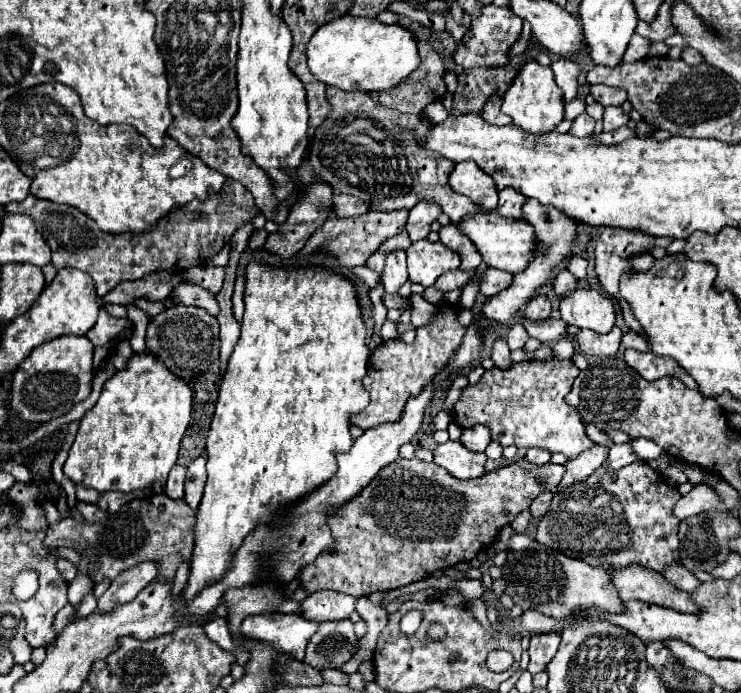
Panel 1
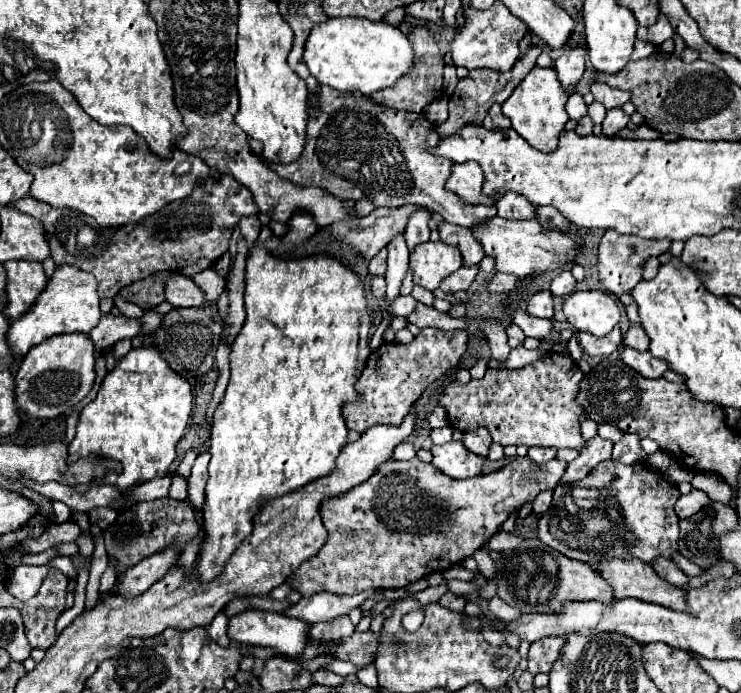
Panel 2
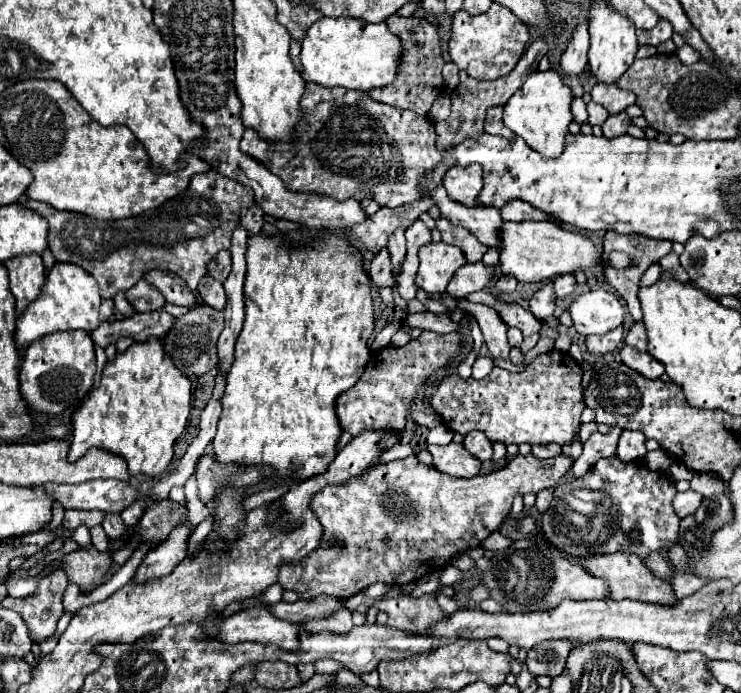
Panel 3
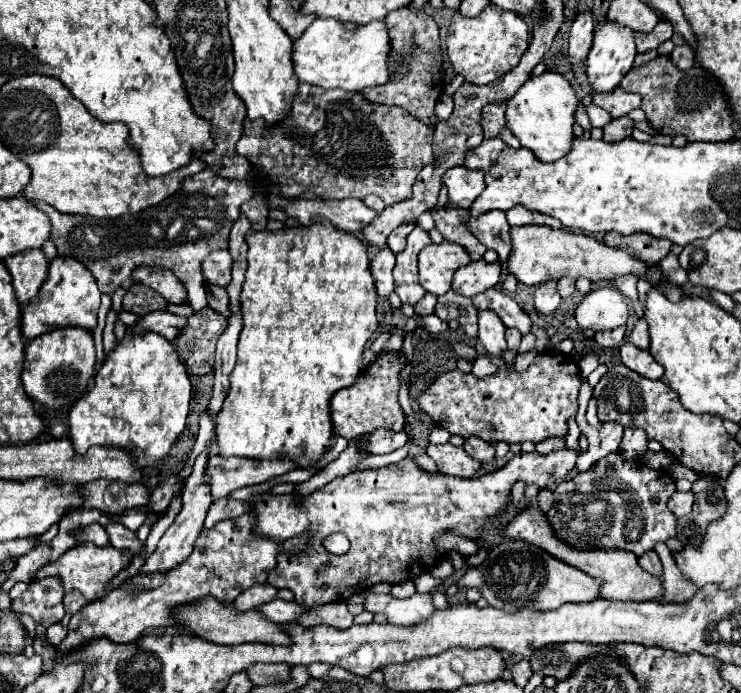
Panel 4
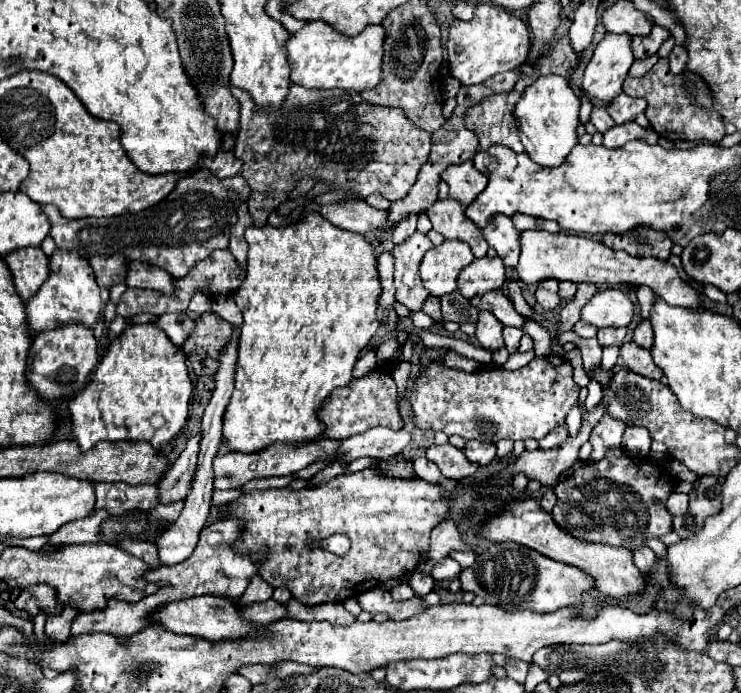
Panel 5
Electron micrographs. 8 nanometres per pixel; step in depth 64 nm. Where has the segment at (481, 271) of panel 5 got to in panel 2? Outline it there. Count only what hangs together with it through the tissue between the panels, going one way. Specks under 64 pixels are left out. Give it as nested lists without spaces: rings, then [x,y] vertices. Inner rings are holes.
[[[478,266],[472,268],[458,268],[456,272],[452,272],[450,276],[446,276],[440,284],[440,290],[444,292],[458,292],[458,290],[468,290],[468,286],[472,284],[472,280],[478,274]]]

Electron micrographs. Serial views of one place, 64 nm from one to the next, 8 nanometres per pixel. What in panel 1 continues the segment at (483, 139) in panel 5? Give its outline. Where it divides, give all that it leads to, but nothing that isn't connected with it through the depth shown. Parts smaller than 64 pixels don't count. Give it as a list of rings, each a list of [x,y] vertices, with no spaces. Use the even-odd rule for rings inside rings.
[[[490,96],[490,98],[486,100],[486,104],[484,104],[484,110],[482,110],[484,118],[486,118],[488,122],[492,122],[492,124],[512,124],[512,120],[510,120],[504,112],[500,112],[500,104],[502,104],[500,98]]]

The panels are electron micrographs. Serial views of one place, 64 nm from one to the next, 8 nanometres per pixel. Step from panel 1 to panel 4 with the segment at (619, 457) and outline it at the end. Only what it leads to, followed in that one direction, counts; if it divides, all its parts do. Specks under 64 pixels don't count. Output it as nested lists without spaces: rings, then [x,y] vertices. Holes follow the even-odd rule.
[[[626,428],[620,442],[620,454],[626,460],[634,460],[646,454],[646,434],[640,428]]]

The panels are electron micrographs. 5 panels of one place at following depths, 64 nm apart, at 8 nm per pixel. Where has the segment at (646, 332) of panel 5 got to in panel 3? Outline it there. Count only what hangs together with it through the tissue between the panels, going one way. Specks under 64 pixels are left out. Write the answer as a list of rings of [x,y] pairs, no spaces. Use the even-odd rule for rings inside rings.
[[[636,322],[630,330],[628,330],[628,334],[626,334],[626,338],[624,338],[624,344],[628,344],[628,346],[632,346],[632,348],[636,348],[636,350],[646,350],[646,344],[648,344],[648,336],[646,336],[646,330],[644,330],[644,324],[642,322]]]

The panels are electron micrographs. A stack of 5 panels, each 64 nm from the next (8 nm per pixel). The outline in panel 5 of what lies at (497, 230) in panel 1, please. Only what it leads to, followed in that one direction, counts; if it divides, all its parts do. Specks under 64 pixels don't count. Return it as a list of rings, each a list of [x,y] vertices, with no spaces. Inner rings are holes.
[[[524,230],[520,232],[520,260],[516,264],[516,274],[526,284],[538,284],[546,278],[570,280],[570,282],[590,282],[590,284],[646,284],[652,292],[664,298],[672,306],[700,308],[700,300],[694,288],[680,280],[676,268],[664,260],[638,258],[622,250],[612,250],[602,242],[590,240],[578,234],[566,232],[544,232],[544,230]]]

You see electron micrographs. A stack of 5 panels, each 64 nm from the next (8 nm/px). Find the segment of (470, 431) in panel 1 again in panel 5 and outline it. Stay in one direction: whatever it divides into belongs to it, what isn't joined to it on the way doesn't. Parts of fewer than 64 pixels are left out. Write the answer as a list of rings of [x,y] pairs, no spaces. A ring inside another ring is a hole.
[[[468,440],[464,454],[470,462],[476,462],[480,466],[490,464],[496,458],[496,446],[488,442],[478,442],[478,440]]]

